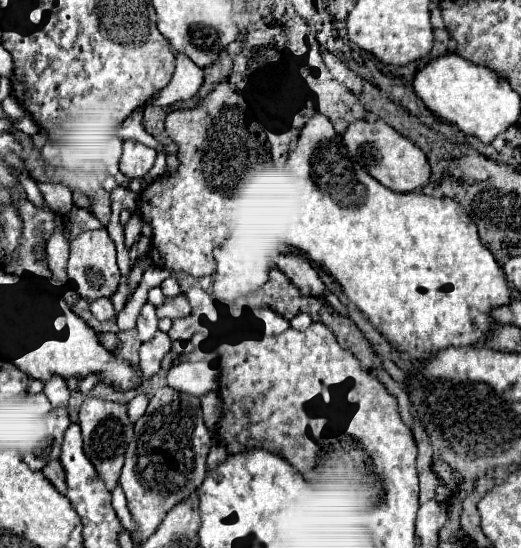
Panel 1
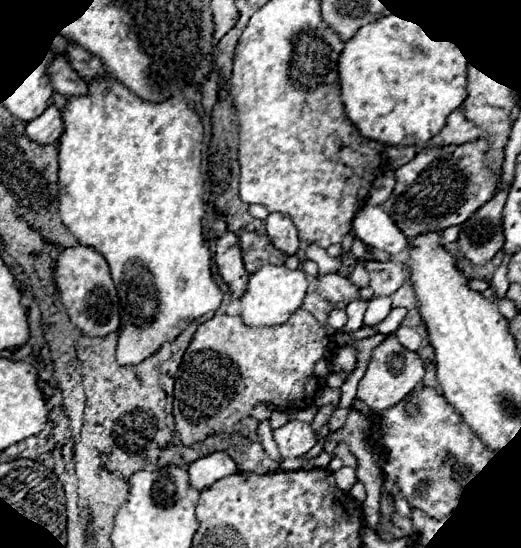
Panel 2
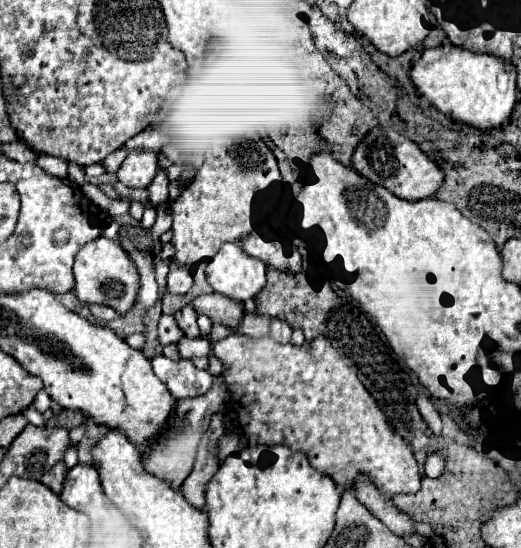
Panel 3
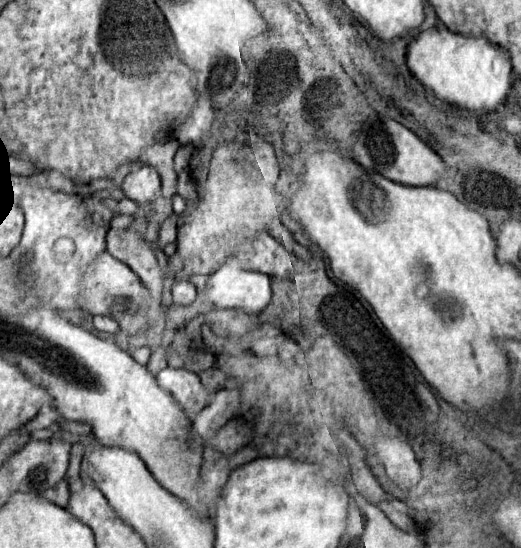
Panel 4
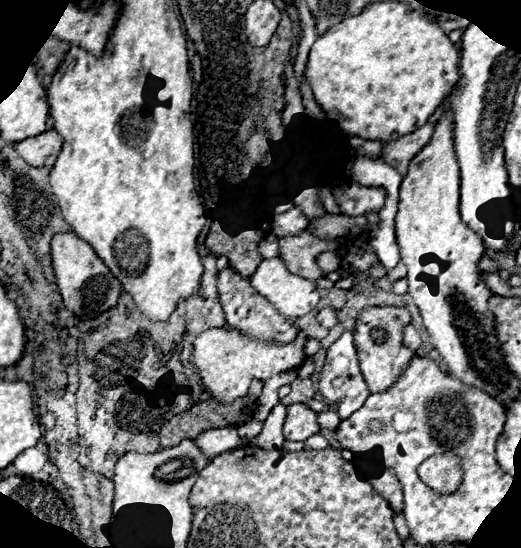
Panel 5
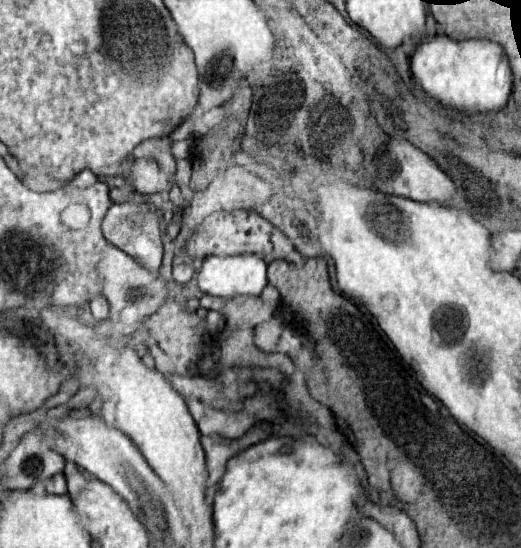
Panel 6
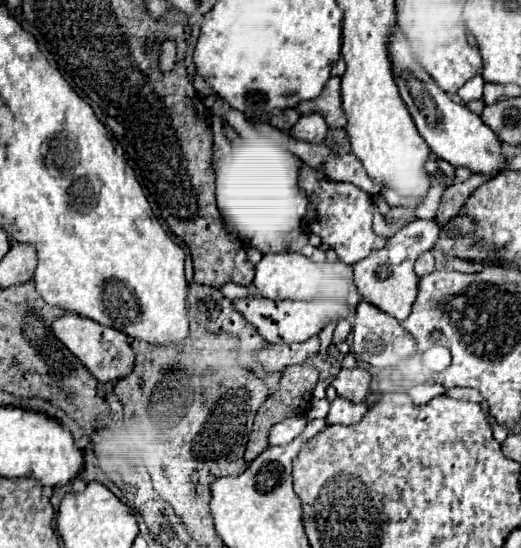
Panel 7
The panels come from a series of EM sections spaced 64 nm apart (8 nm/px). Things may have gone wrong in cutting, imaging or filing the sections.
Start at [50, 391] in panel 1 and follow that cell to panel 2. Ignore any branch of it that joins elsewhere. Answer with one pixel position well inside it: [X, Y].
[499, 284]

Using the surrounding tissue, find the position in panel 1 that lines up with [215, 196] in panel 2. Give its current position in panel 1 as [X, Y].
[343, 310]

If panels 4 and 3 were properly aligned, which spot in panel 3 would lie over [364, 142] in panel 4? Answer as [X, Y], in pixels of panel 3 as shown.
[368, 155]

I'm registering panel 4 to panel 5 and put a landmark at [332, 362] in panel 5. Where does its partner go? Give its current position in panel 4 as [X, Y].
[155, 256]

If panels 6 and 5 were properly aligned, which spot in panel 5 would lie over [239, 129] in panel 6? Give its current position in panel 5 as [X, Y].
[195, 405]

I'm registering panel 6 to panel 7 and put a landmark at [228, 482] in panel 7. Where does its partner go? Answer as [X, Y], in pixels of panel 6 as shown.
[262, 64]

